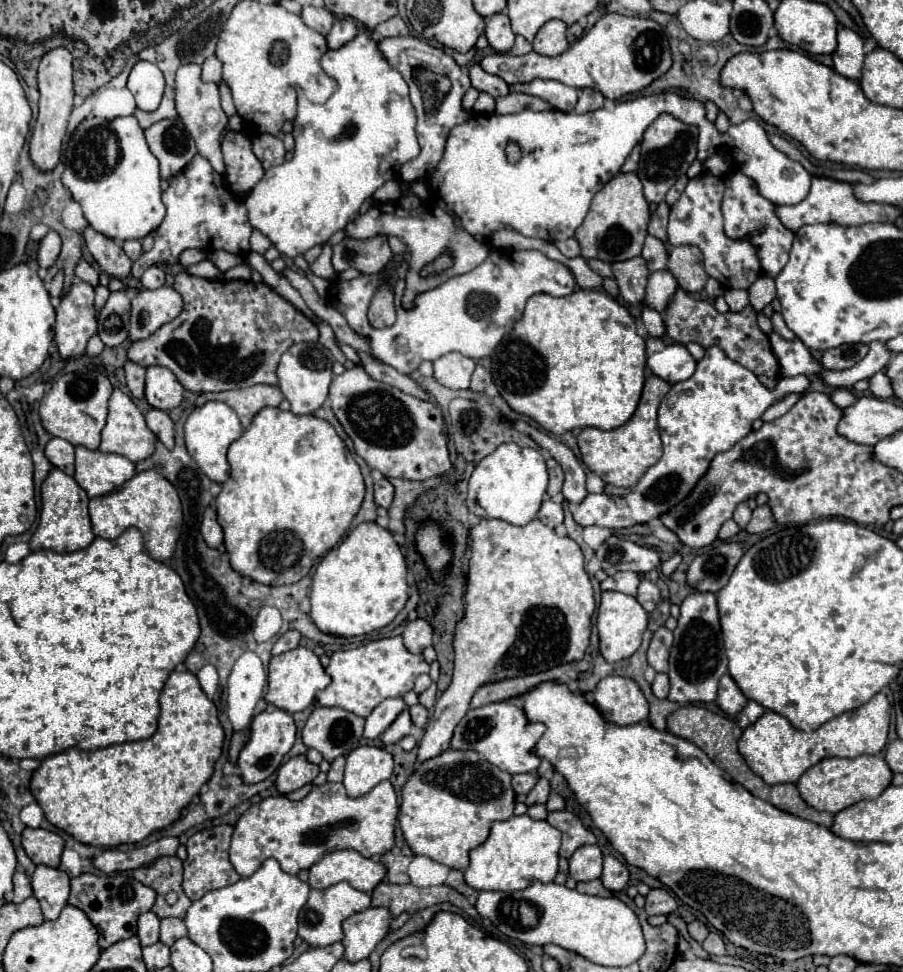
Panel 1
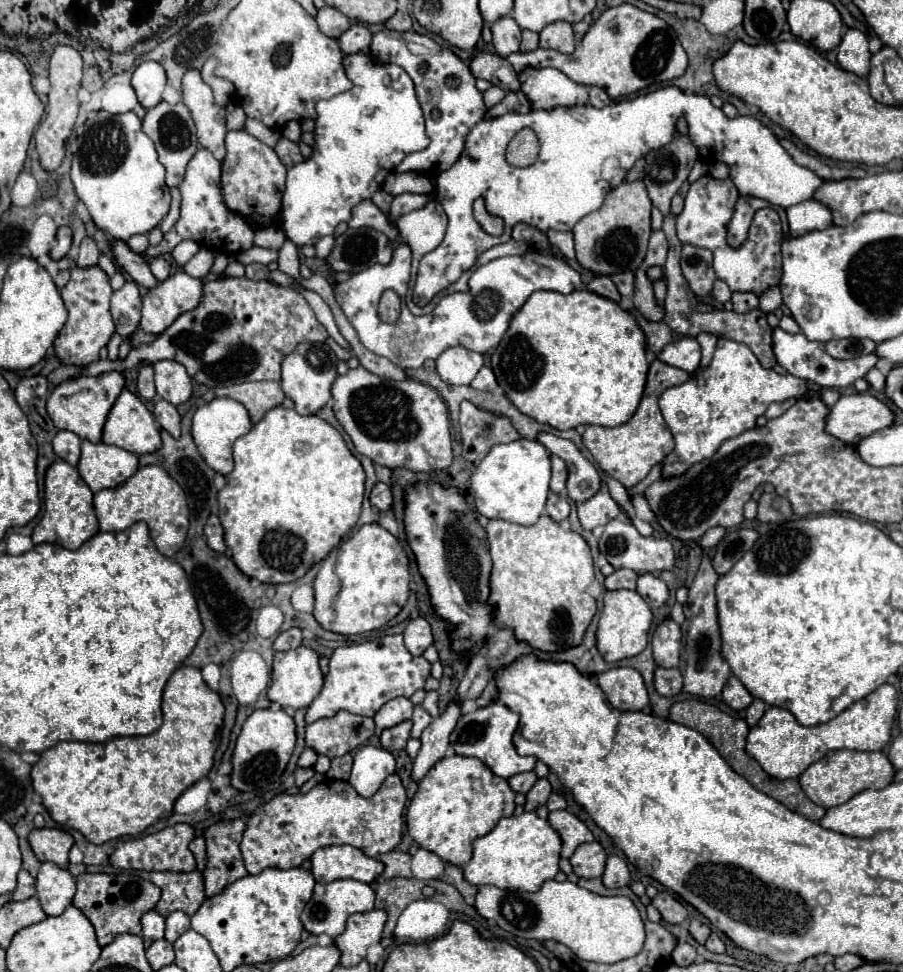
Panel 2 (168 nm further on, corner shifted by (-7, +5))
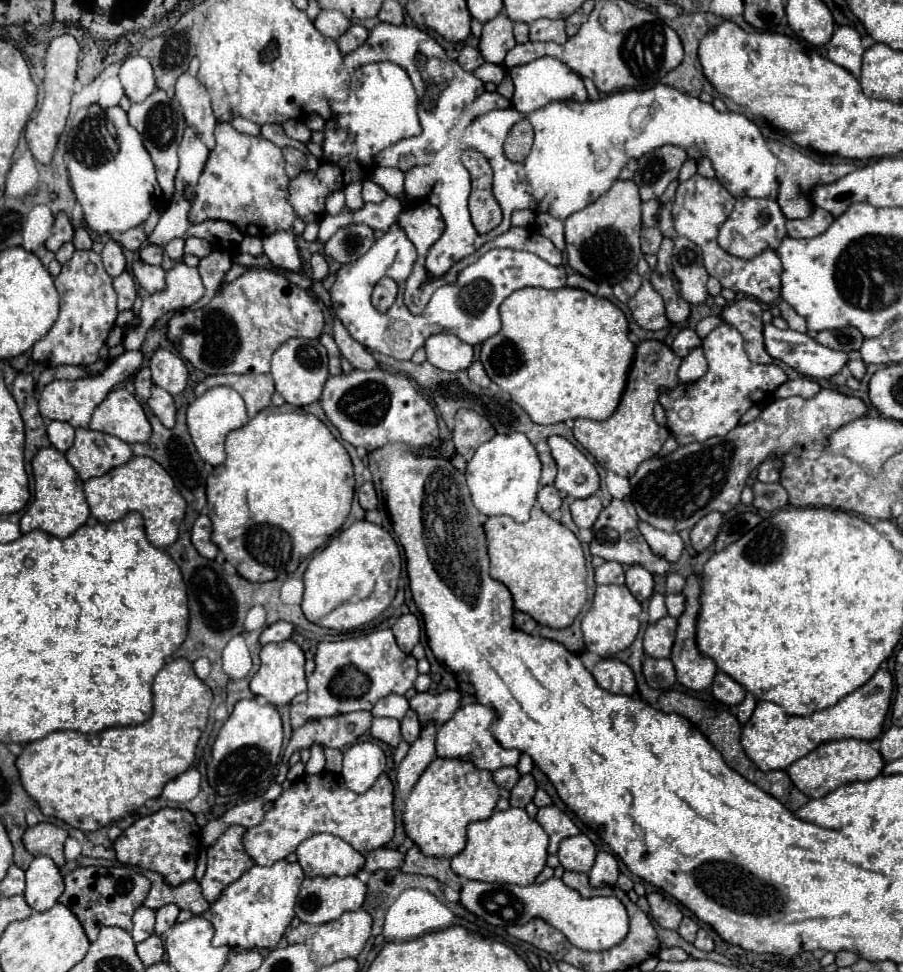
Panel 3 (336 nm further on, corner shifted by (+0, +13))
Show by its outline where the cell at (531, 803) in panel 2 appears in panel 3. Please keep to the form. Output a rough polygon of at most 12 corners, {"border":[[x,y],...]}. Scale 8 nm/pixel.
{"border":[[521,775],[511,789],[511,807],[525,807],[535,795],[531,775]]}

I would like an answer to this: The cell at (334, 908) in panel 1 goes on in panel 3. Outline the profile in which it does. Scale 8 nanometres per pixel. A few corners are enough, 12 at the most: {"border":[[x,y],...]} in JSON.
{"border":[[309,877],[295,915],[321,923],[357,911],[367,887],[357,877]]}

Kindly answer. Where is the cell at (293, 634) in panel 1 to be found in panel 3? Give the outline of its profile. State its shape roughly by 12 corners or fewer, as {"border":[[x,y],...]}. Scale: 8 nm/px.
{"border":[[277,621],[263,629],[259,643],[287,641],[293,625]]}

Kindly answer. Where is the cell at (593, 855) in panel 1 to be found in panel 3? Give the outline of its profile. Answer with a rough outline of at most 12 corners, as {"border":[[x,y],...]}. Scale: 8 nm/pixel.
{"border":[[583,833],[561,841],[563,869],[589,873],[597,855]]}

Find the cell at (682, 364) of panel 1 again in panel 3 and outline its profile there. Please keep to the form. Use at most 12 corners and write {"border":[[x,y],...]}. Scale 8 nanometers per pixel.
{"border":[[695,329],[679,331],[671,349],[679,357],[701,347],[701,337]]}

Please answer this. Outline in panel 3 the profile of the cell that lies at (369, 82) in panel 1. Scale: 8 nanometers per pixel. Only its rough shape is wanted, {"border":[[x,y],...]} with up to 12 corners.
{"border":[[391,61],[351,73],[331,103],[317,173],[291,179],[303,221],[365,179],[373,155],[421,133],[417,95]]}

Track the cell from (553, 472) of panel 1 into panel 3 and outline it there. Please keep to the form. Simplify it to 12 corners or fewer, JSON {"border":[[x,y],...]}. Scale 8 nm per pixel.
{"border":[[549,453],[539,455],[543,463],[541,485],[551,485],[557,475],[557,465]]}

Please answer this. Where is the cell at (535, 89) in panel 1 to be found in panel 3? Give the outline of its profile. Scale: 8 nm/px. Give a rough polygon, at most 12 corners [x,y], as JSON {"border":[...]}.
{"border":[[555,57],[513,67],[513,107],[587,101],[577,73]]}

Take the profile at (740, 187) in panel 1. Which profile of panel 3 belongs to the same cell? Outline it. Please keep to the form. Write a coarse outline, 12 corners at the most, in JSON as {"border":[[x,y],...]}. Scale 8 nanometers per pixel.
{"border":[[741,197],[719,245],[751,259],[787,235],[773,199]]}

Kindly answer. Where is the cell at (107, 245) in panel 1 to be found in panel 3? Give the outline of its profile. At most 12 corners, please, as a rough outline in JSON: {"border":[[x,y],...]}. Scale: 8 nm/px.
{"border":[[135,261],[133,275],[141,289],[165,289],[163,267]]}

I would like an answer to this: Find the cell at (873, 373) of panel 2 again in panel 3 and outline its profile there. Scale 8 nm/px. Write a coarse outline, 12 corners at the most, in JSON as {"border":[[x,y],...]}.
{"border":[[859,351],[849,353],[847,369],[855,379],[865,375],[867,367]]}

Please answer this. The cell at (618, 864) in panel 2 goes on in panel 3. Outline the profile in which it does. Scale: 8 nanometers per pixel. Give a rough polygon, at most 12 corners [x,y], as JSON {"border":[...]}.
{"border":[[597,853],[589,885],[615,885],[619,863],[613,855]]}

